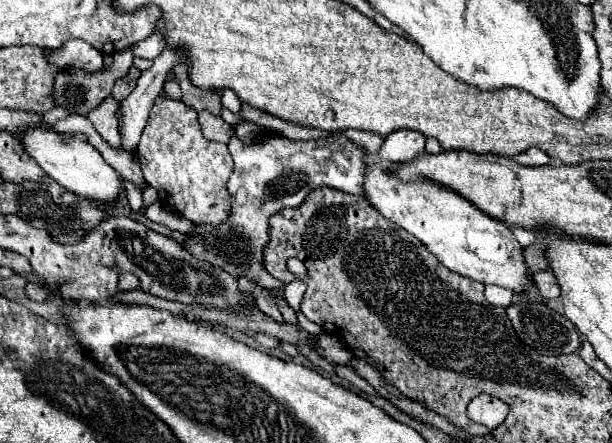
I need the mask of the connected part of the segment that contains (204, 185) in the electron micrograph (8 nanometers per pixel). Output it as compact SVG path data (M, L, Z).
M159 94L149 112L149 122L141 134L137 160L143 178L157 188L159 202L179 212L193 224L207 224L219 228L229 218L229 190L227 180L233 174L233 160L225 144L205 140L197 122L197 112L177 100Z

